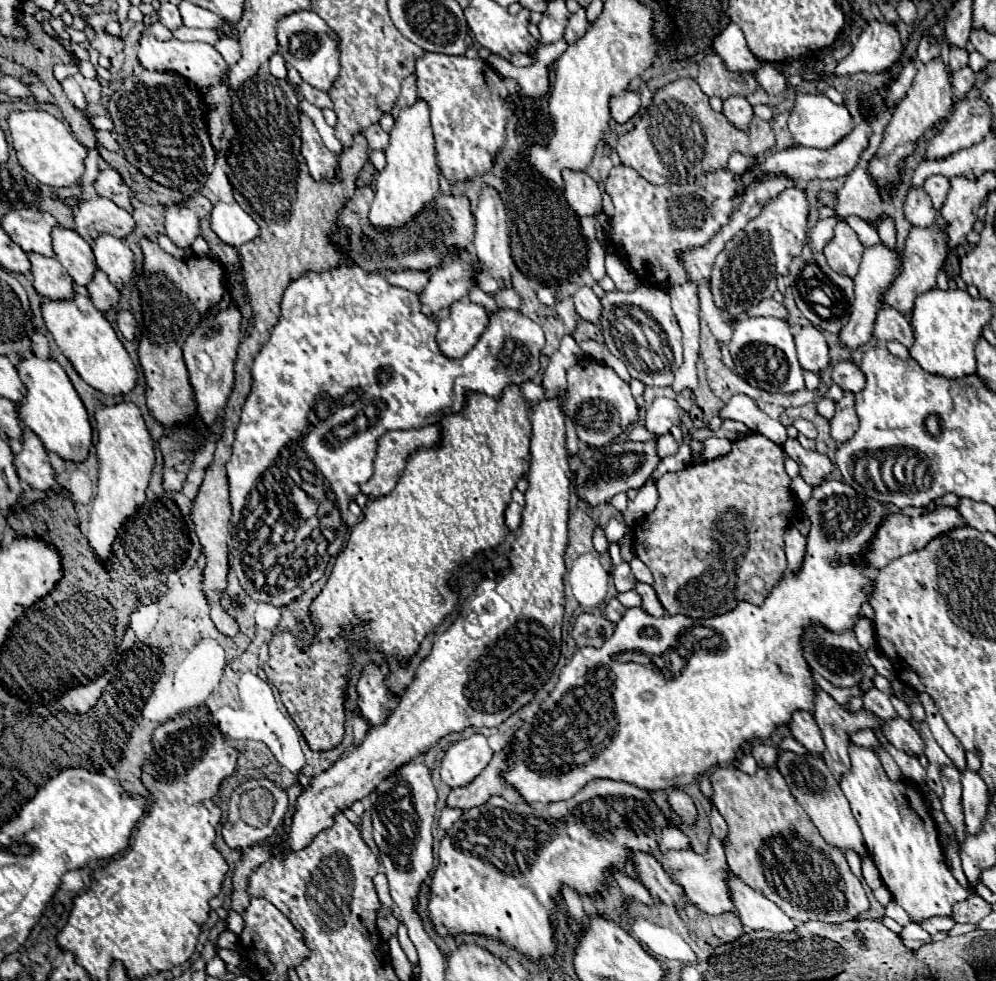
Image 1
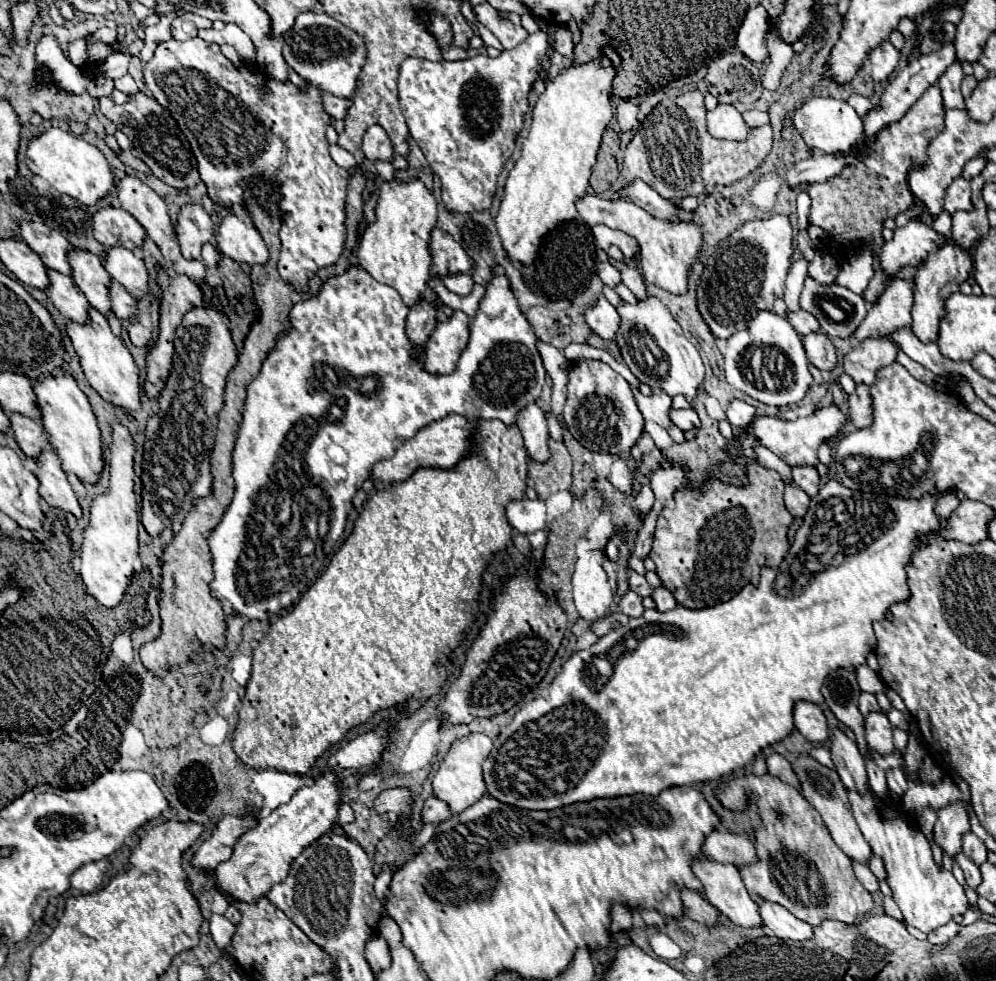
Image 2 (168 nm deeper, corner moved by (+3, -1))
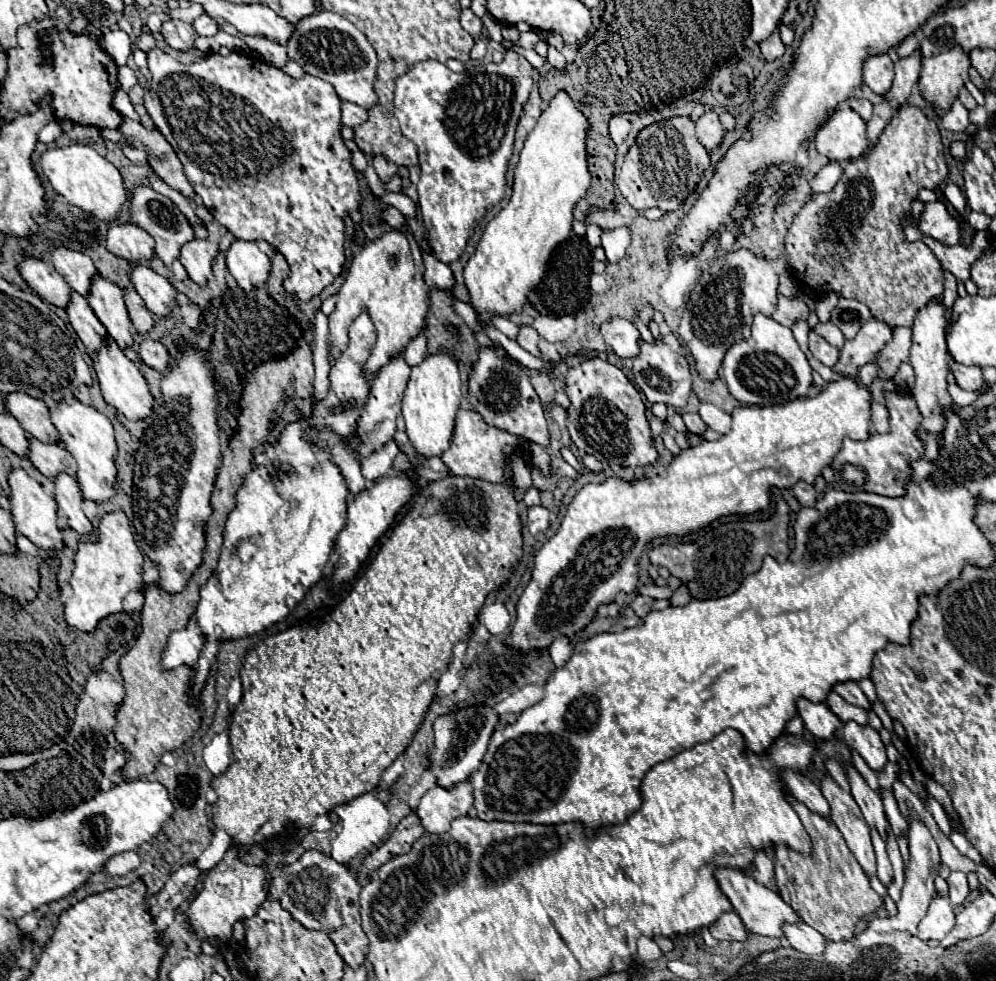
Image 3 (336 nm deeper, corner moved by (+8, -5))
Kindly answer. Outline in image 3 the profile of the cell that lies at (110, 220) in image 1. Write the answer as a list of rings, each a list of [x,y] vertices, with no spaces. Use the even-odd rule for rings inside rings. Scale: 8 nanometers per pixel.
[[[132,222],[110,224],[106,232],[106,246],[108,252],[134,264],[146,262],[154,256],[154,238]]]

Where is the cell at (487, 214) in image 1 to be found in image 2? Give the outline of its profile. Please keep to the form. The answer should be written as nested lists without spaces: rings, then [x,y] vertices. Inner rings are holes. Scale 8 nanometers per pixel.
[[[351,266],[343,276],[331,278],[329,282],[325,282],[325,286],[321,288],[321,292],[305,302],[299,302],[297,306],[293,306],[289,320],[293,322],[293,330],[281,334],[277,346],[267,354],[267,360],[263,362],[261,374],[251,382],[249,390],[247,390],[247,402],[245,402],[245,412],[243,412],[243,422],[239,426],[237,432],[237,442],[235,442],[235,450],[233,450],[233,478],[237,482],[235,486],[235,496],[231,506],[227,508],[223,520],[217,524],[217,528],[211,532],[209,536],[209,546],[213,552],[213,568],[215,568],[215,578],[211,582],[211,596],[217,598],[221,604],[229,604],[237,614],[241,614],[247,620],[265,620],[267,616],[279,614],[281,610],[291,610],[299,598],[303,596],[303,592],[309,588],[309,584],[313,584],[323,568],[325,568],[325,560],[329,556],[329,552],[333,552],[333,546],[337,544],[337,540],[343,536],[345,530],[345,522],[349,516],[349,510],[353,508],[351,500],[357,494],[357,490],[363,486],[363,482],[369,478],[371,468],[375,462],[391,458],[395,454],[395,450],[409,440],[417,430],[421,430],[421,426],[439,420],[451,412],[467,416],[467,418],[475,418],[475,420],[501,420],[503,424],[511,426],[517,422],[517,414],[525,408],[525,404],[535,402],[541,396],[541,388],[545,384],[545,368],[541,362],[541,356],[537,352],[537,338],[533,334],[533,328],[529,326],[527,318],[523,316],[523,312],[517,306],[517,300],[509,288],[509,280],[503,274],[501,268],[495,268],[495,278],[493,282],[487,286],[485,290],[485,298],[479,306],[477,316],[471,320],[471,336],[469,336],[469,346],[463,352],[457,368],[453,374],[447,376],[431,376],[423,370],[423,364],[419,360],[421,354],[417,354],[417,350],[413,348],[413,344],[409,342],[409,338],[405,336],[405,318],[409,314],[409,308],[403,304],[401,296],[397,294],[397,290],[393,290],[391,286],[385,286],[381,282],[375,282],[369,274],[365,274],[361,268]],[[291,518],[309,518],[305,524],[307,530],[307,538],[313,542],[313,552],[291,552],[291,534],[299,534],[299,530],[289,528]]]

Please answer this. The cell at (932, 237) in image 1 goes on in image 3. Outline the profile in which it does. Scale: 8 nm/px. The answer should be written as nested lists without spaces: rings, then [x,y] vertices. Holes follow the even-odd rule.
[[[874,318],[872,322],[866,322],[856,334],[856,338],[846,340],[844,348],[840,350],[840,358],[834,370],[840,374],[854,376],[862,364],[872,362],[876,358],[876,352],[890,338],[892,338],[892,326],[888,326],[888,322],[878,320],[878,318]]]

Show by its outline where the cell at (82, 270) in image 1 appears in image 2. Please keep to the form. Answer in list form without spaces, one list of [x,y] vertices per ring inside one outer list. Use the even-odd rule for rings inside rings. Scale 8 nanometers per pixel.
[[[73,250],[69,254],[69,262],[73,266],[73,280],[83,290],[89,304],[105,318],[109,318],[109,314],[113,312],[109,298],[111,276],[105,270],[101,258],[89,254],[87,250]]]

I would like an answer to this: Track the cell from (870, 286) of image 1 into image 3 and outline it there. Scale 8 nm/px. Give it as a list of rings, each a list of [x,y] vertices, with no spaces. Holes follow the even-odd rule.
[[[942,202],[926,204],[920,214],[920,230],[924,236],[934,238],[944,246],[956,246],[960,240],[960,230],[954,214]]]

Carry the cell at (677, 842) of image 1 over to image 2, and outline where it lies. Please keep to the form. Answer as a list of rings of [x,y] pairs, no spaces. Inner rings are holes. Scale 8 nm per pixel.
[[[715,830],[705,846],[703,854],[709,860],[717,860],[723,864],[735,864],[735,866],[747,866],[757,862],[757,850],[751,838],[747,834],[733,834],[727,830]]]

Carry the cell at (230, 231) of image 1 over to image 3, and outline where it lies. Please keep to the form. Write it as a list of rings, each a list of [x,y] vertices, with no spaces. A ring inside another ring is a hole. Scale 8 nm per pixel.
[[[234,240],[226,250],[226,266],[238,286],[252,292],[268,280],[270,258],[256,246],[256,242]]]

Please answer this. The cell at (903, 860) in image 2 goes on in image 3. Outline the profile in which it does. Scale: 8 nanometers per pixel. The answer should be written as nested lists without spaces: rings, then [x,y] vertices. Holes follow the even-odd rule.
[[[934,896],[926,916],[918,924],[920,940],[942,940],[954,926],[954,908],[948,896]]]

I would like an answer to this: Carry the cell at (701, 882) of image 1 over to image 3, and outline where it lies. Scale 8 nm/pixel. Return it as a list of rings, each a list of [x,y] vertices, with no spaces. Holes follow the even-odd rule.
[[[720,868],[716,870],[716,882],[722,890],[722,894],[730,900],[734,912],[740,916],[742,924],[746,926],[748,932],[752,934],[760,934],[760,936],[782,936],[780,926],[784,922],[798,922],[800,918],[794,914],[794,910],[770,888],[766,888],[764,884],[758,884],[756,880],[752,880],[750,876],[746,876],[744,872],[736,870],[736,868]]]

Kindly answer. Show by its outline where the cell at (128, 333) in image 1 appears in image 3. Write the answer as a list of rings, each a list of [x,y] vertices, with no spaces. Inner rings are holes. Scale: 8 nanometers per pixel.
[[[144,338],[140,344],[138,344],[138,356],[152,368],[156,368],[158,372],[168,372],[168,360],[170,356],[166,354],[166,348],[156,342],[156,340],[150,340],[150,338]]]

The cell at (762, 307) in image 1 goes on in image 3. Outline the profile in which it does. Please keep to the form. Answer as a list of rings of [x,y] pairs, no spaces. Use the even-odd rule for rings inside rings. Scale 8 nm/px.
[[[818,322],[812,330],[816,334],[820,334],[826,342],[830,342],[832,346],[836,346],[838,350],[844,346],[844,336],[842,336],[842,332],[832,322]]]

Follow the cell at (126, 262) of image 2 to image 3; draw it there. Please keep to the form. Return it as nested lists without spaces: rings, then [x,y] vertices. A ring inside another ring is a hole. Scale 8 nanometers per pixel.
[[[132,264],[128,278],[150,312],[154,312],[156,316],[168,316],[170,314],[172,306],[176,304],[176,300],[174,300],[176,288],[164,276],[158,276],[148,266]]]

